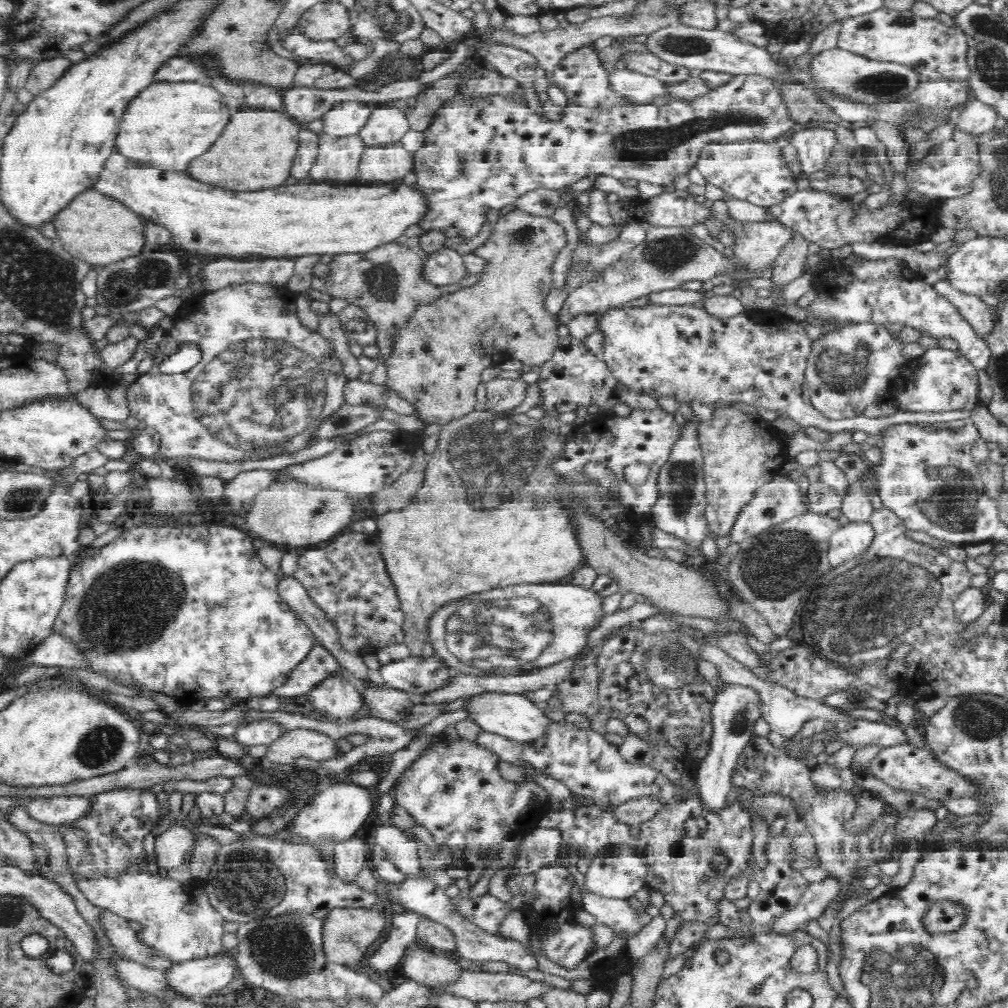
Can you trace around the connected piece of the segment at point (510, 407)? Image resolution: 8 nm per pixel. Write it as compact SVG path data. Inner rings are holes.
M493 379L486 383L486 408L503 413L517 411L525 397L526 384L520 379Z

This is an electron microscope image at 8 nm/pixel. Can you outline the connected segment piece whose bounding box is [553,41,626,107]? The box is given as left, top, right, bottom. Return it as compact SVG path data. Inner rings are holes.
M588 41L583 45L560 60L558 67L553 70L554 85L564 92L569 104L582 105L583 107L611 107L612 105L626 104L609 91L607 79L609 73L601 65L598 58L598 48L594 46L594 41Z

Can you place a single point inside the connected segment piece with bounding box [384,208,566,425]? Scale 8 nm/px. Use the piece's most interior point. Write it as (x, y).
(436, 365)

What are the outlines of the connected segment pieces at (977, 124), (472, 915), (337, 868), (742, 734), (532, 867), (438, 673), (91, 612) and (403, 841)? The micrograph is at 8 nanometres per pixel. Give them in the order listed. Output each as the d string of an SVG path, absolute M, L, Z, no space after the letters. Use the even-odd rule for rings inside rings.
M976 100L962 110L958 122L954 124L955 132L970 134L973 137L986 135L1001 124L1000 118L992 108Z
M486 893L478 898L457 898L458 907L468 919L484 930L496 934L499 925L510 912L508 905Z
M352 837L334 846L330 856L334 875L342 884L354 884L368 862L368 846L358 837Z
M721 682L715 689L711 706L713 718L712 750L704 760L698 762L698 796L708 809L719 811L726 805L726 795L734 787L730 773L738 762L740 752L755 735L754 726L764 717L763 694L738 683Z
M539 828L523 837L518 847L518 861L513 867L511 876L520 872L534 872L544 865L559 860L564 833L558 828Z
M410 655L404 660L396 660L396 662L390 662L388 666L381 666L376 676L386 686L397 688L413 695L421 694L424 696L446 688L458 674L460 672L457 672L457 670L448 665L442 657L418 657Z
M141 525L122 533L109 545L88 556L81 564L75 566L69 576L66 588L66 600L61 616L54 625L54 633L66 633L78 641L84 649L92 670L100 672L118 684L136 681L158 692L174 695L185 706L195 706L204 703L207 698L224 698L262 696L271 690L286 684L290 674L296 670L298 664L305 662L306 656L318 645L316 635L280 598L277 584L279 575L272 573L260 561L258 552L254 548L254 538L244 528L232 526L190 526L174 527L162 525L160 527Z
M379 826L374 836L376 842L384 847L390 862L406 876L413 876L420 872L420 864L416 843L410 839L408 832L402 831L398 827Z

